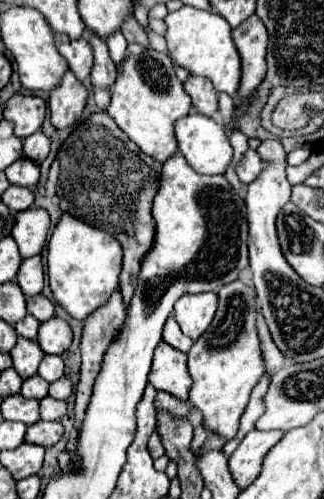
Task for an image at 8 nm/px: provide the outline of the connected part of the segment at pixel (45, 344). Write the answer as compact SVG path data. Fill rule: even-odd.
M51 318L39 326L37 344L45 354L63 354L71 346L71 328L65 320Z

